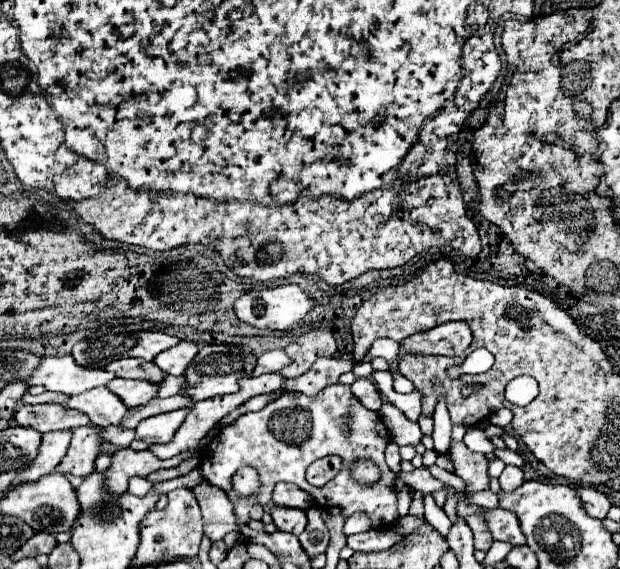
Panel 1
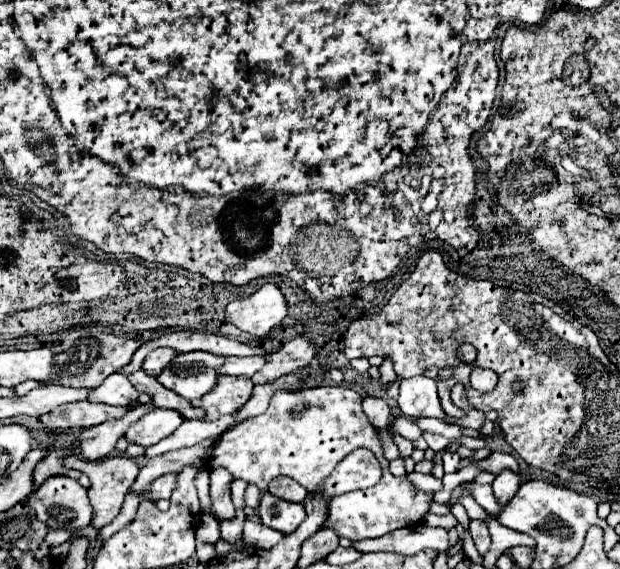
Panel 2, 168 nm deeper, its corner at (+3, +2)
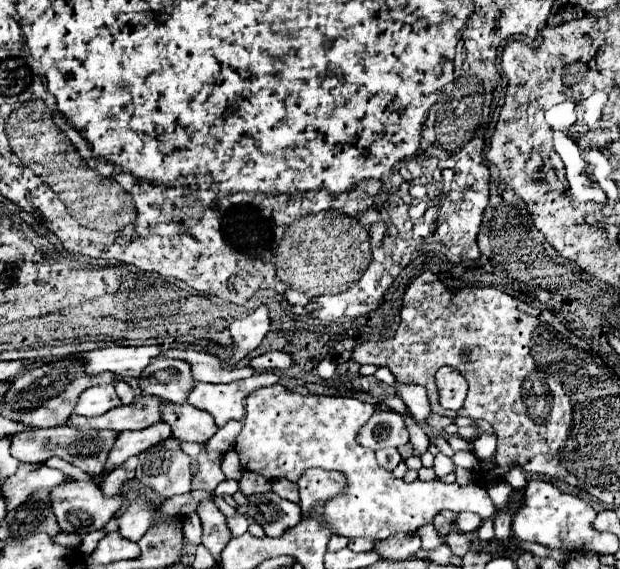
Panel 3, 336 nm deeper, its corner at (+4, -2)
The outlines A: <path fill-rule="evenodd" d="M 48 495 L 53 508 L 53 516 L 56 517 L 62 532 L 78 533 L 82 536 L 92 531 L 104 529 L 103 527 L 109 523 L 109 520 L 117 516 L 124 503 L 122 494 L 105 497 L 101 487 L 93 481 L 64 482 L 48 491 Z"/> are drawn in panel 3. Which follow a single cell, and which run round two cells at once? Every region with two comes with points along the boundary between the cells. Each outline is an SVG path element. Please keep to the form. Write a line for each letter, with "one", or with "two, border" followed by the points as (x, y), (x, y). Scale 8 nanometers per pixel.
A: one

